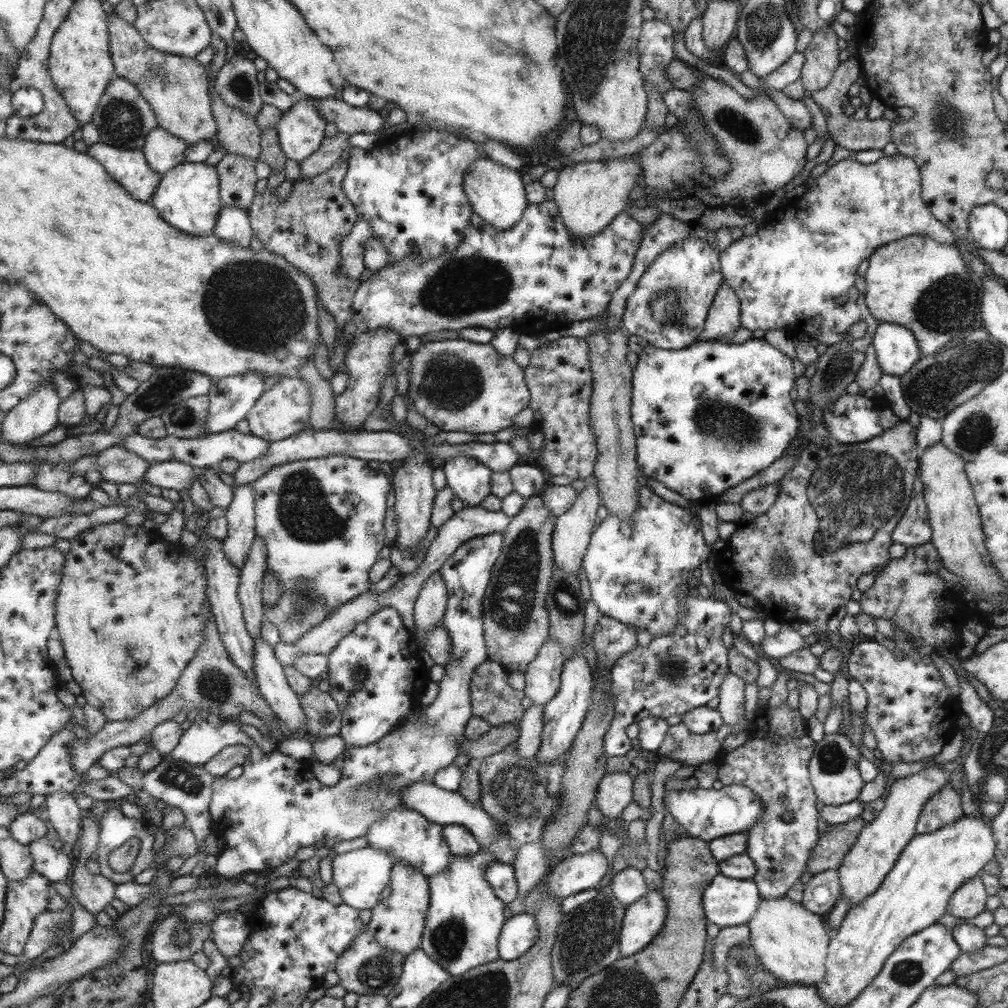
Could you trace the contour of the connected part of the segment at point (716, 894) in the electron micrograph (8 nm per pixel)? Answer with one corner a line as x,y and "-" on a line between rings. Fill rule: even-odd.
715,875
704,888
704,916
719,928
746,924
759,906
760,893
752,879
733,880

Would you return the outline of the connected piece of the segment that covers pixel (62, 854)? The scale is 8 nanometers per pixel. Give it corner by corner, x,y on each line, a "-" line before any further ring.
44,836
29,844
35,857
34,870
51,882
68,883
74,870
71,853
65,848
55,850
52,842

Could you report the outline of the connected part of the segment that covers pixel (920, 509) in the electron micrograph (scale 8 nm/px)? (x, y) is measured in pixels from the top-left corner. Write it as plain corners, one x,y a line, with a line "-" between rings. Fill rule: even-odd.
923,492
913,497
907,511
892,532
892,543
903,544
905,547
923,544
930,540
931,530
927,521
926,504

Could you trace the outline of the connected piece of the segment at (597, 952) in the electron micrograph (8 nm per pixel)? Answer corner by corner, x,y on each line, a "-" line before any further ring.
598,892
589,902
564,913
551,952
555,986
577,986
585,978
603,971
620,959
619,932
624,908
613,895
604,896

